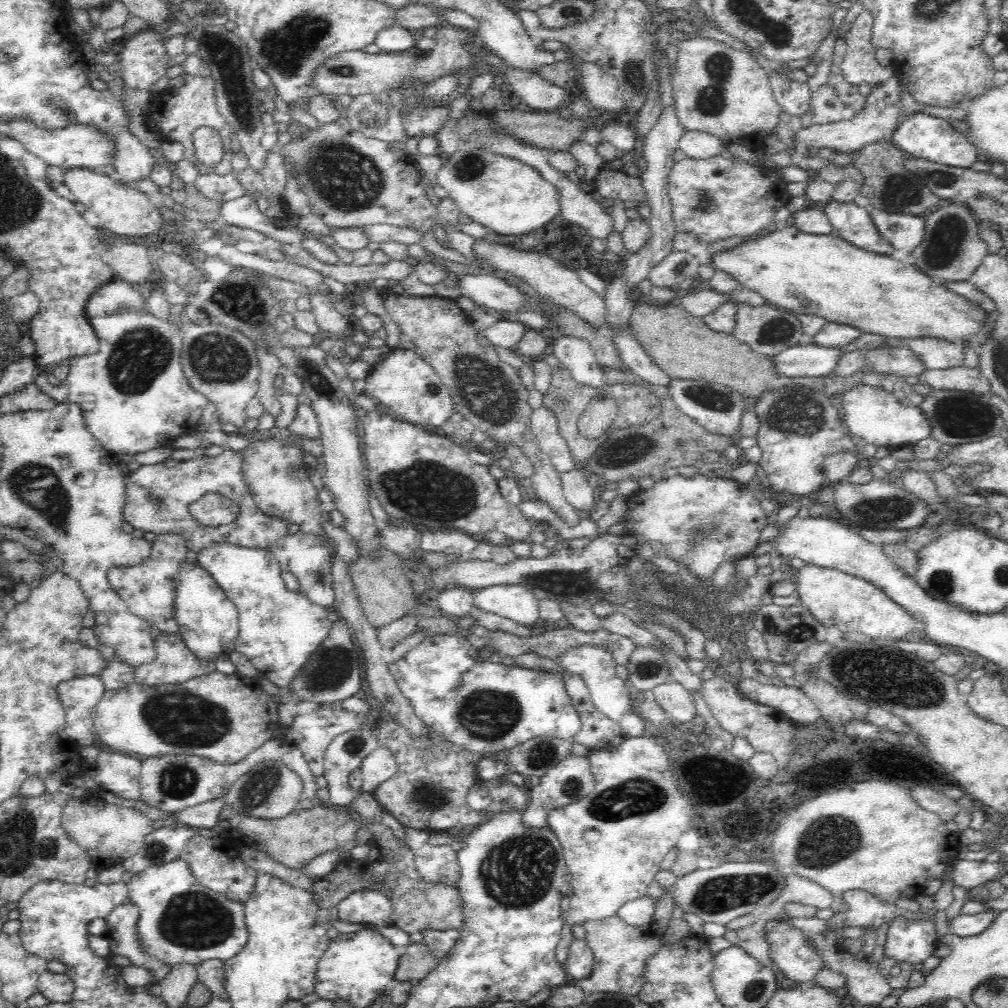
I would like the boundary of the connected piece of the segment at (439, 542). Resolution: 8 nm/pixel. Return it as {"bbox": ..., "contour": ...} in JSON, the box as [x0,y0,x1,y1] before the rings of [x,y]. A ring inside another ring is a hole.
{"bbox":[420,530,478,559],"contour":[[[422,530],[420,538],[422,552],[457,556],[460,559],[470,556],[472,550],[478,544],[476,538],[472,540],[472,537],[469,535],[466,538],[459,531],[430,533]]]}

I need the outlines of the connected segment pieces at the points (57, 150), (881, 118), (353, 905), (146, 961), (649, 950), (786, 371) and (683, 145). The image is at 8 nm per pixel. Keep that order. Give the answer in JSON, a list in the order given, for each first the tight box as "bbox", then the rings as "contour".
[{"bbox":[4,119,113,170],"contour":[[[16,119],[4,123],[6,136],[19,142],[25,152],[41,158],[48,166],[64,169],[87,168],[101,170],[104,166],[112,163],[113,146],[107,136],[98,132],[93,126],[66,126],[60,130],[46,130],[32,124],[30,120]]]},{"bbox":[791,76,903,154],"contour":[[[893,76],[882,84],[872,87],[871,93],[866,100],[866,108],[856,114],[850,120],[834,122],[834,124],[815,125],[811,123],[808,127],[802,127],[791,136],[794,150],[807,154],[811,150],[821,150],[824,154],[828,152],[856,153],[864,146],[882,139],[882,133],[892,134],[898,126],[896,118],[902,108],[899,94],[903,90],[901,82]]]},{"bbox":[338,887,394,932],"contour":[[[364,887],[344,898],[338,908],[338,921],[350,924],[363,924],[366,927],[374,927],[378,932],[383,926],[390,925],[394,915],[394,906],[389,896],[380,891]]]},{"bbox":[101,900,170,983],"contour":[[[128,900],[105,919],[106,932],[101,936],[107,937],[112,954],[127,956],[134,966],[152,971],[158,983],[168,974],[170,968],[142,951],[136,931],[138,916],[138,908]]]},{"bbox":[575,915,660,995],"contour":[[[617,915],[584,925],[586,945],[594,955],[593,972],[575,985],[587,995],[592,993],[622,993],[637,995],[646,984],[646,965],[660,951],[660,946],[644,946],[644,934],[636,934],[636,926],[629,926]]]},{"bbox":[770,343,841,378],"contour":[[[807,343],[791,346],[770,357],[774,374],[780,378],[826,377],[833,372],[841,351]]]},{"bbox":[678,132,727,159],"contour":[[[684,132],[678,148],[685,154],[685,158],[706,159],[727,155],[726,145],[706,132]]]}]

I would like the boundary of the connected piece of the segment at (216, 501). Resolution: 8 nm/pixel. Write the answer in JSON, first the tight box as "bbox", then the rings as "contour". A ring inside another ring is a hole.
{"bbox":[189,493,237,526],"contour":[[[218,493],[202,496],[200,500],[190,504],[189,509],[194,518],[214,526],[232,522],[237,513],[236,505]]]}

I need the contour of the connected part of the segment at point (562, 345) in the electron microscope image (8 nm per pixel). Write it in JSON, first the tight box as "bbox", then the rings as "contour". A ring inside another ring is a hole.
{"bbox":[551,336,605,389],"contour":[[[563,336],[551,342],[551,349],[562,367],[568,370],[573,379],[580,385],[605,389],[602,366],[596,360],[592,345],[586,339]]]}

